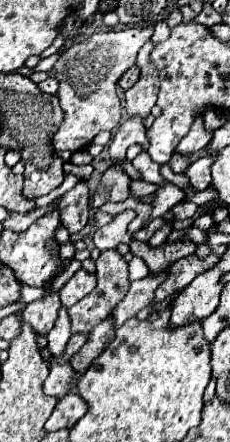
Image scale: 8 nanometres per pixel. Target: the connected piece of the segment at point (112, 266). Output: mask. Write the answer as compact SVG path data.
M115 249L101 251L95 275L97 287L91 291L91 295L69 309L73 333L89 333L97 323L107 319L113 307L125 297L129 289L127 263Z

